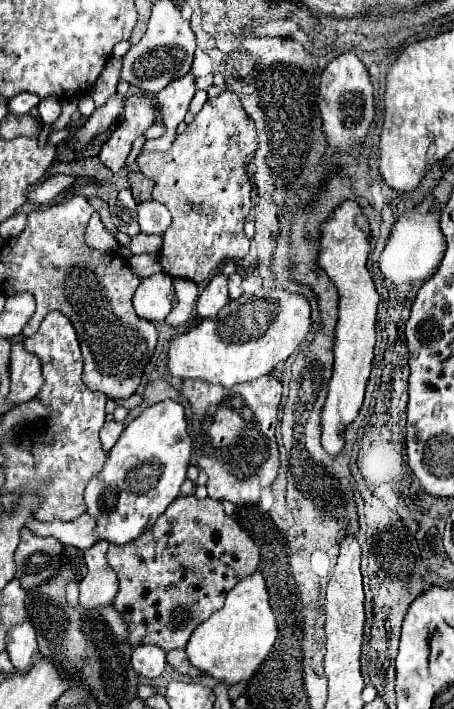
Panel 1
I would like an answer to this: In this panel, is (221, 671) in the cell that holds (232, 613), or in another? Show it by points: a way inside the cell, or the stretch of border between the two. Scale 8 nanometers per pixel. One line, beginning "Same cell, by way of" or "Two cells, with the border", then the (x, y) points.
Same cell, by way of (229, 642)

